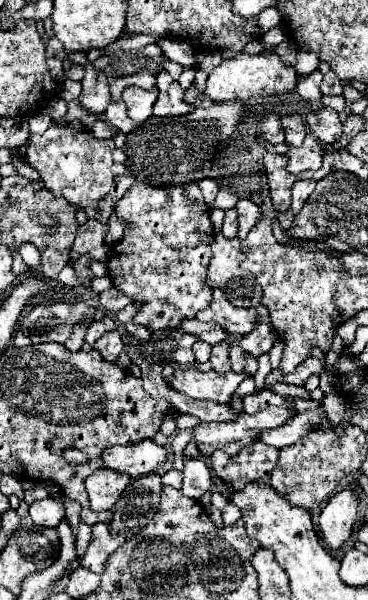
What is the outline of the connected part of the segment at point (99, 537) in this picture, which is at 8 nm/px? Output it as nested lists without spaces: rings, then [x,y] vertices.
[[[95,523],[93,525],[93,537],[89,543],[89,549],[83,557],[83,567],[95,571],[95,573],[103,573],[105,569],[105,561],[107,557],[123,543],[123,537],[115,537],[109,533],[109,525],[107,523]]]

